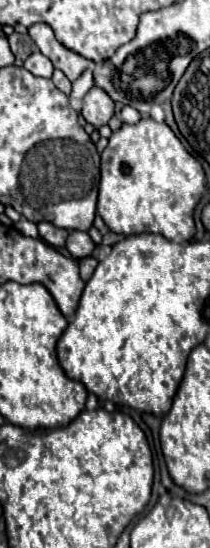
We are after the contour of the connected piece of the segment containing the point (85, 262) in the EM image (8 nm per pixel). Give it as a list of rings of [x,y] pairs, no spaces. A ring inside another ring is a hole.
[[[85,257],[85,259],[79,261],[79,267],[81,267],[81,279],[83,281],[89,281],[91,275],[93,275],[93,271],[95,271],[95,267],[97,267],[97,259]]]

